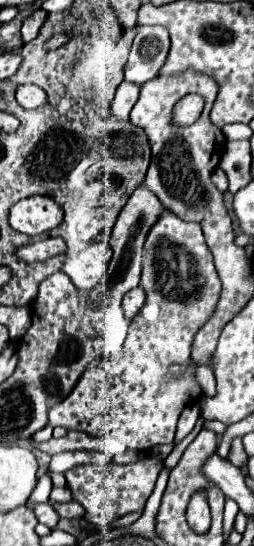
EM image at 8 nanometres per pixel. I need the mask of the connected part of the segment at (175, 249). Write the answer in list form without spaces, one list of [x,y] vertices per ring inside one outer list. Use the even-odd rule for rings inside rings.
[[[163,208],[163,214],[151,226],[151,232],[147,234],[145,240],[141,286],[147,292],[147,300],[145,306],[137,312],[137,316],[129,324],[123,350],[113,354],[111,348],[111,352],[103,354],[101,360],[97,358],[88,364],[73,392],[61,404],[49,410],[49,424],[53,428],[63,426],[67,430],[79,430],[89,436],[125,434],[127,446],[141,452],[147,452],[155,444],[173,444],[179,414],[189,402],[201,396],[201,388],[197,386],[193,372],[175,378],[171,376],[169,366],[175,362],[177,364],[189,362],[193,336],[213,314],[221,292],[221,282],[213,266],[213,256],[205,244],[199,224],[185,222],[179,216],[175,216],[169,208]]]

